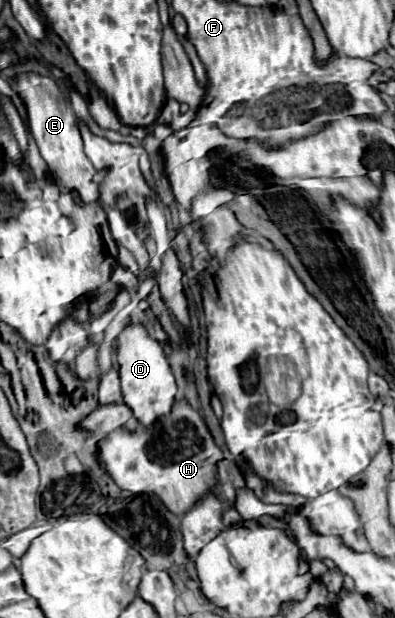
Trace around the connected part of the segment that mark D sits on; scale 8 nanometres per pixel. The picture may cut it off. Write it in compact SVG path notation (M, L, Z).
M128 323L120 331L120 335L116 337L116 363L120 373L122 399L144 427L152 427L158 421L158 417L170 413L177 392L175 377L170 371L160 341L148 335L144 323Z

